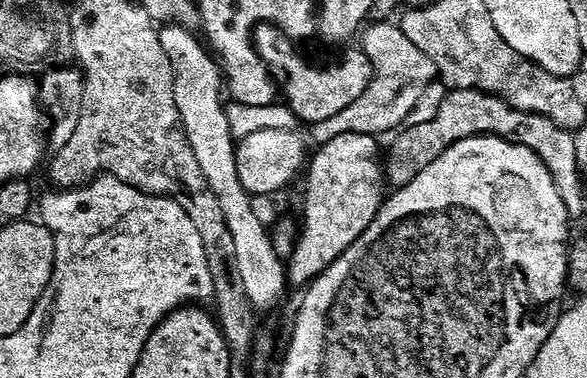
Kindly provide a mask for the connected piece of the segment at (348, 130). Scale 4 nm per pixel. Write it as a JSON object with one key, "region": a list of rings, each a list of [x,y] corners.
{"region":[[[392,21],[373,22],[364,34],[365,39],[362,40],[360,49],[373,70],[373,79],[369,81],[369,86],[363,92],[363,96],[355,100],[355,104],[343,108],[343,112],[331,116],[331,120],[316,123],[318,147],[335,140],[335,136],[348,134],[376,136],[396,131],[408,121],[411,109],[418,103],[423,88],[431,81],[431,67],[428,60],[419,52],[415,44],[411,44],[411,40],[407,39],[400,25]]]}

